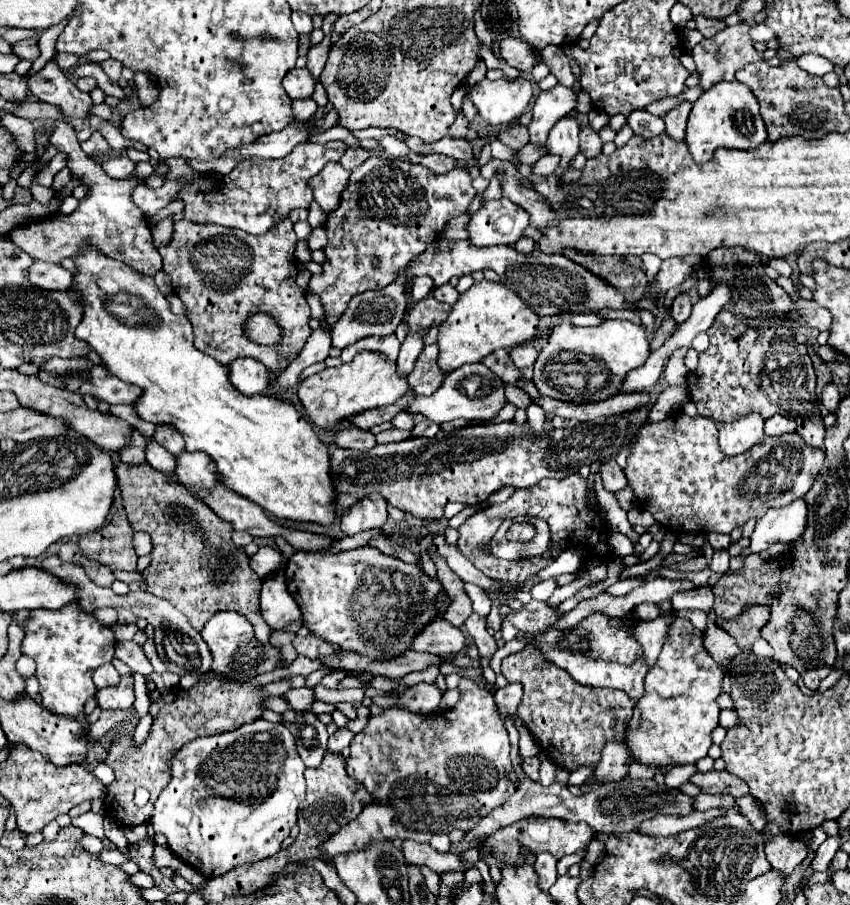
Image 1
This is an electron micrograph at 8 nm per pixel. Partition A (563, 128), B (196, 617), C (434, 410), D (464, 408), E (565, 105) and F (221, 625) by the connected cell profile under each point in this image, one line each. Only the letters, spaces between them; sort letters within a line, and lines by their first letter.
A
B
C D
E
F

